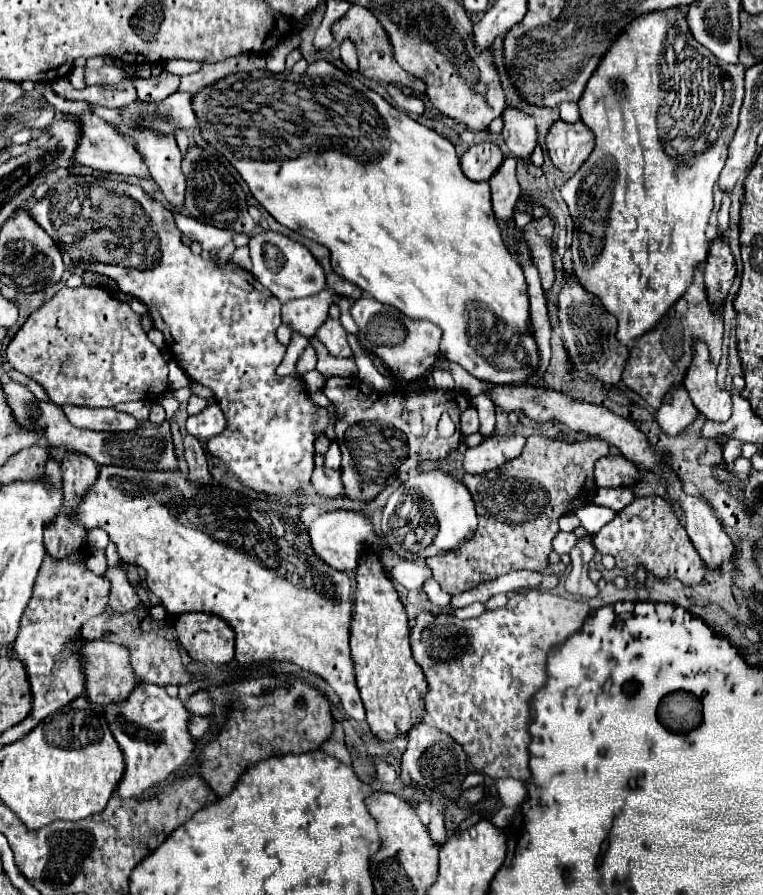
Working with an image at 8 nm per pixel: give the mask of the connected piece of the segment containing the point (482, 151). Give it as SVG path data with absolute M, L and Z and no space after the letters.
M487 141L469 147L461 157L461 169L471 181L489 181L491 175L501 167L503 153L501 149Z

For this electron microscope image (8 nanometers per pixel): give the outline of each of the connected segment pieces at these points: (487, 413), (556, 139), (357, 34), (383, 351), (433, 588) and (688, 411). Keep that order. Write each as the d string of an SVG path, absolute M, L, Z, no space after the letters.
M477 395L471 399L471 405L479 411L479 419L481 419L479 433L483 437L489 437L495 431L495 407L493 407L491 399L485 395Z
M559 119L551 125L545 143L553 165L563 173L573 175L591 155L595 137L583 121L565 123Z
M351 5L351 9L343 15L343 19L335 21L331 25L331 33L333 33L333 39L337 43L343 43L343 41L351 41L357 49L357 55L359 55L359 73L363 77L369 77L369 79L375 79L375 81L387 81L387 83L403 83L407 85L409 89L415 89L415 79L411 75L407 75L395 61L393 57L393 51L391 51L391 41L387 37L387 33L383 31L383 27L379 25L379 21L371 15L371 11L367 11L365 7L359 7L359 5Z
M365 295L353 303L351 315L359 327L361 343L389 367L389 371L393 373L397 383L401 383L401 385L415 383L419 377L423 377L435 365L435 361L439 357L441 329L437 325L433 325L431 321L409 319L409 317L401 315L395 307L383 305L377 299L371 299L369 295Z
M429 579L427 583L424 583L422 590L429 595L429 601L431 601L435 607L441 607L441 609L447 609L447 607L449 607L451 595L445 593L433 579Z
M671 387L667 391L661 407L657 409L657 423L661 425L663 433L679 435L685 427L689 427L697 417L697 409L683 387Z

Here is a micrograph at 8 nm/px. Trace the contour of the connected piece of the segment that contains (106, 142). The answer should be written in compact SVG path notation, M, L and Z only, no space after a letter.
M85 113L77 119L83 121L83 135L81 135L81 141L79 141L79 147L77 147L77 153L75 153L75 163L87 165L91 169L99 169L103 173L135 175L135 177L151 179L149 171L147 171L147 165L143 163L141 155L133 147L133 143L129 139L125 139L123 135L119 135L113 125L109 125L107 121L103 121L95 113Z

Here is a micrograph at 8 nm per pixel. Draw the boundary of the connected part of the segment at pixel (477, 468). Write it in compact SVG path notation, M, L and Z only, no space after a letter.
M493 435L485 441L481 441L477 447L471 447L465 451L463 469L467 473L485 473L495 467L501 467L503 463L515 459L521 455L525 447L523 435Z

